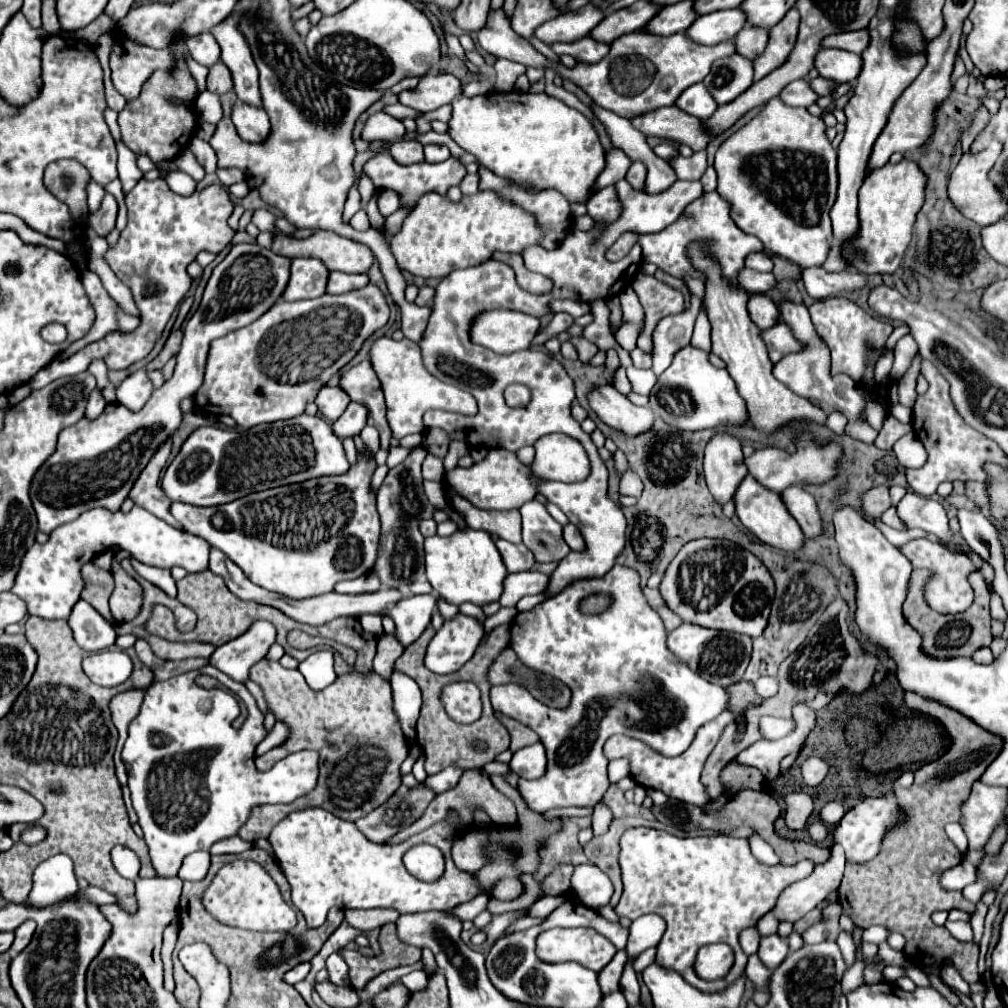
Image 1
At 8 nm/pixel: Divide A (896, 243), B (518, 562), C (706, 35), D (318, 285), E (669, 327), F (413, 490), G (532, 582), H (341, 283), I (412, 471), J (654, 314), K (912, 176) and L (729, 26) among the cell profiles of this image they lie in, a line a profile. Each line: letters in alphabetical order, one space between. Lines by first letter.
A K
B
C L
D
E
F I
G
H
J

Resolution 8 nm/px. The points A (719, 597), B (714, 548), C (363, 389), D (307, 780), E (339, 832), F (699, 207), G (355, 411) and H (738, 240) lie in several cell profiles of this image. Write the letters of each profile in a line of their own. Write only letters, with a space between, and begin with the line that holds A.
A B
C
D
E
F H
G

